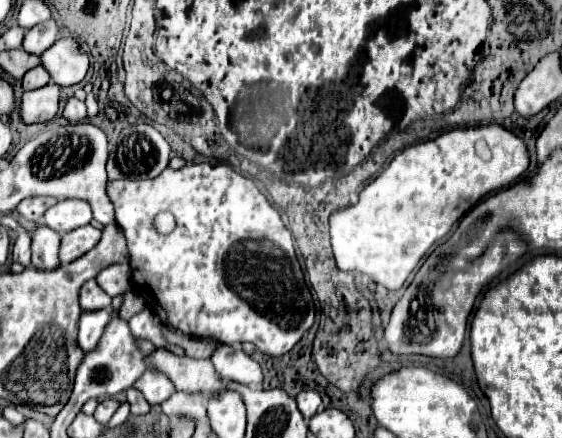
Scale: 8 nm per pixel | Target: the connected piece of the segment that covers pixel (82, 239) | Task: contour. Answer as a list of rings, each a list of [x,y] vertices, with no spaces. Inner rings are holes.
[[[85,225],[85,227],[79,227],[75,231],[65,233],[61,239],[61,249],[59,249],[61,263],[65,265],[65,263],[79,259],[91,247],[95,247],[99,239],[101,239],[101,229],[97,229],[93,225]]]

